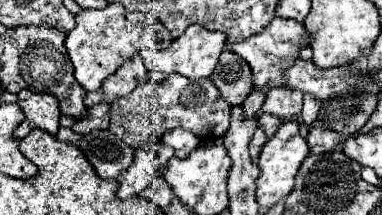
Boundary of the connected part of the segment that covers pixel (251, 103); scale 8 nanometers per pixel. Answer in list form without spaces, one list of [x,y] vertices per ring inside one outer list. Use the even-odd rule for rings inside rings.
[[[252,90],[252,92],[250,92],[250,96],[248,96],[246,102],[242,104],[248,118],[260,110],[260,106],[262,106],[262,102],[264,102],[264,96],[266,96],[266,94],[258,94],[258,90]]]

